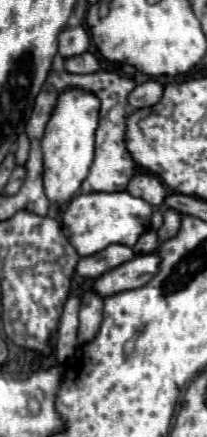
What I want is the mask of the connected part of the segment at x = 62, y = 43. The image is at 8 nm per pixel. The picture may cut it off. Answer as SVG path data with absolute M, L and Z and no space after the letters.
M66 27L58 37L58 53L64 59L84 53L88 45L90 45L90 39L84 27Z

